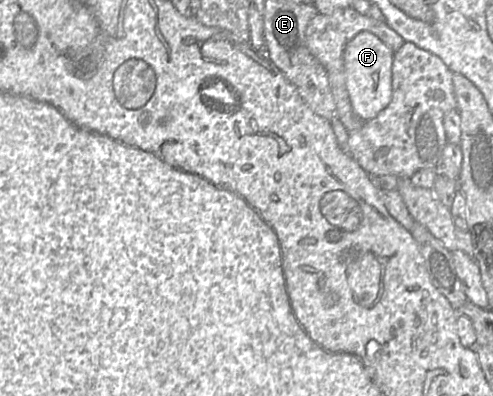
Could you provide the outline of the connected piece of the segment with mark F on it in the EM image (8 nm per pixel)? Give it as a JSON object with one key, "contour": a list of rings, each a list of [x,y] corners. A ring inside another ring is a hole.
{"contour":[[[368,31],[357,34],[345,47],[346,86],[355,115],[364,121],[375,118],[392,100],[393,50]]]}

